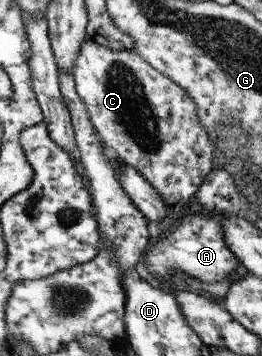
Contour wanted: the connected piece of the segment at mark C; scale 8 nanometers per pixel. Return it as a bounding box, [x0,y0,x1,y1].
[72,39,214,207]

